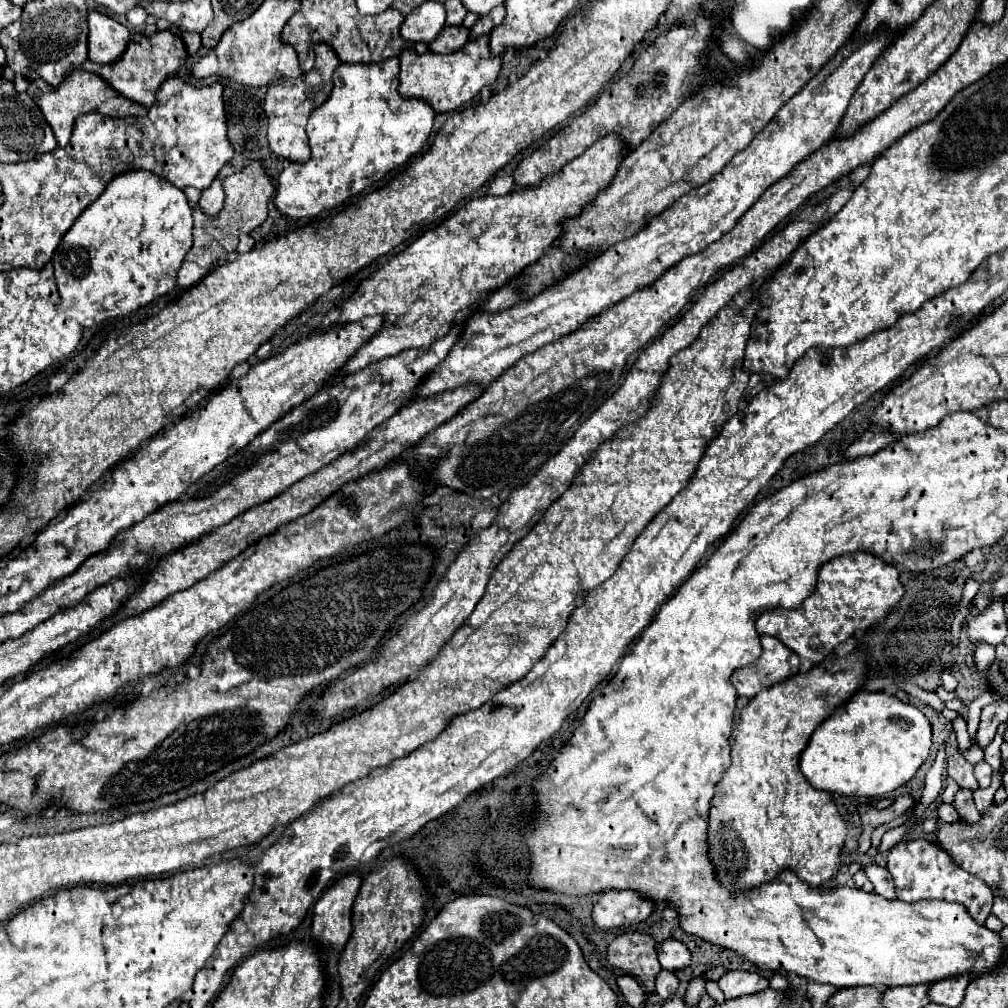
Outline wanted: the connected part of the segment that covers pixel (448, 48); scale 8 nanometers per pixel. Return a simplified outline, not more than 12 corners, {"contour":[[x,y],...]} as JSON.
{"contour":[[444,26],[430,52],[450,54],[466,44],[470,30],[464,26]]}

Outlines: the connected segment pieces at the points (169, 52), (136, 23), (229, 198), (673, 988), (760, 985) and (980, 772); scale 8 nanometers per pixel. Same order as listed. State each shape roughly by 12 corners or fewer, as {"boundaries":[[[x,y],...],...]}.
{"boundaries":[[[136,32],[112,64],[84,70],[152,106],[158,86],[186,60],[172,32]],[[140,6],[128,11],[126,18],[134,28],[142,27],[148,17]],[[260,162],[224,178],[218,216],[194,210],[192,252],[214,264],[268,218],[274,194]],[[662,970],[656,978],[656,992],[662,1000],[678,992],[674,972]],[[728,970],[718,980],[728,998],[760,992],[768,980],[758,972]],[[985,761],[974,765],[979,788],[991,784],[992,768]]]}

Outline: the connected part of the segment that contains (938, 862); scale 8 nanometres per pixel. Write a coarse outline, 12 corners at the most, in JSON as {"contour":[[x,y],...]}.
{"contour":[[902,840],[886,868],[904,902],[962,902],[992,910],[984,880],[936,842]]}

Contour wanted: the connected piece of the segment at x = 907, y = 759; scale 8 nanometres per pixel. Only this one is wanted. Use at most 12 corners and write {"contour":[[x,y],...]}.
{"contour":[[860,690],[814,730],[818,790],[880,798],[928,758],[930,722]]}

